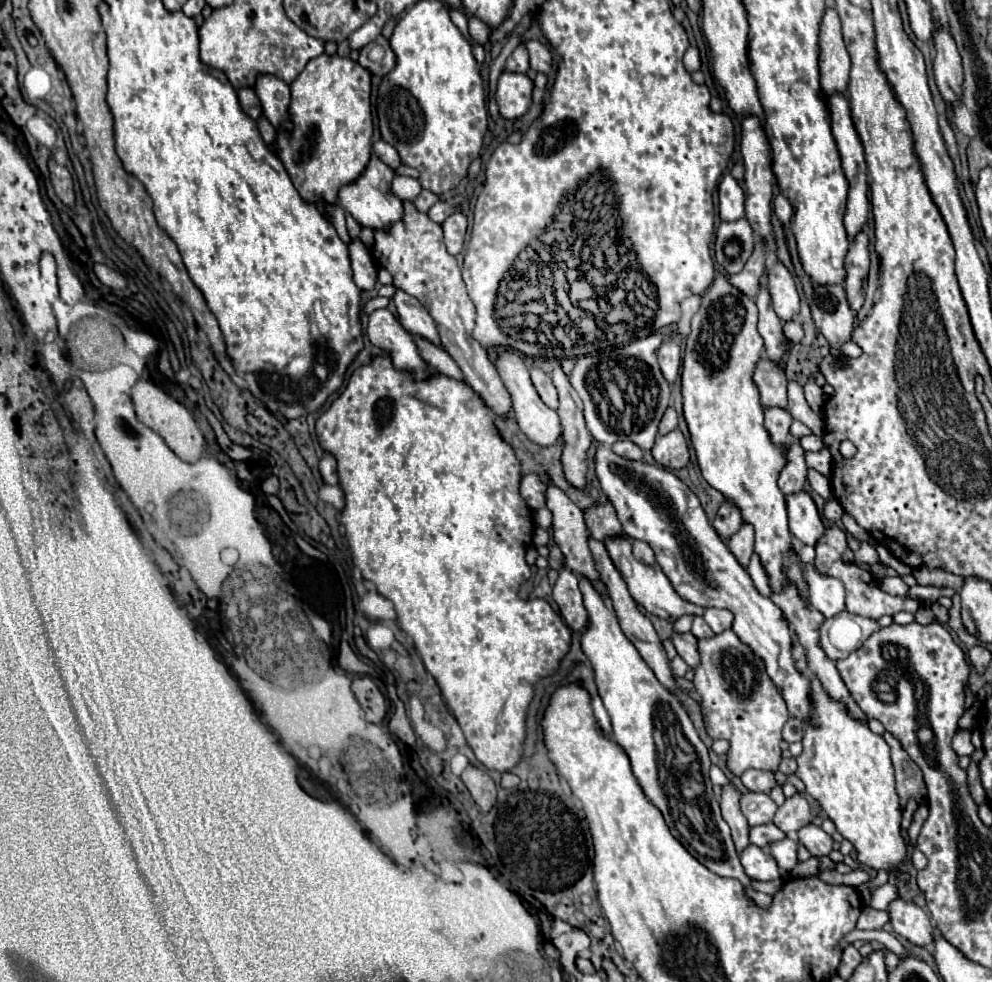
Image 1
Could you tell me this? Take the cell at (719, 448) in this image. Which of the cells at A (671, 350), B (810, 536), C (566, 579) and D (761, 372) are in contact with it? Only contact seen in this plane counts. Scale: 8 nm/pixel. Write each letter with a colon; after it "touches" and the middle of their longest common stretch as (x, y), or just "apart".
A: touches (681, 365)
B: touches (787, 518)
C: apart
D: touches (757, 384)

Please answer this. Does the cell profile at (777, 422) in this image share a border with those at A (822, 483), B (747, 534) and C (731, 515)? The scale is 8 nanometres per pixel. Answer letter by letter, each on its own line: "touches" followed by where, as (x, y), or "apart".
A: apart
B: apart
C: apart

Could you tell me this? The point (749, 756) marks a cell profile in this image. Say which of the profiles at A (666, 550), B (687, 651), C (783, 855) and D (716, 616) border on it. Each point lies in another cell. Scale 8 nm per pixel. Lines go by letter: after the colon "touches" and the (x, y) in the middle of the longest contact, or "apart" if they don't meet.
A: touches (764, 668)
B: touches (698, 654)
C: apart
D: touches (723, 631)

